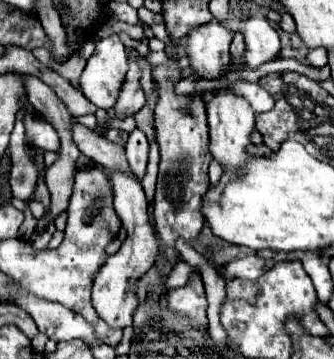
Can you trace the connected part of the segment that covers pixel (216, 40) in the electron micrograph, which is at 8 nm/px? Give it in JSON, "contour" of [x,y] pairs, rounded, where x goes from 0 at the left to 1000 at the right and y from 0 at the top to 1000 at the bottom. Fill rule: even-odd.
{"contour":[[[626,61],[572,78],[572,89],[560,89],[554,106],[554,145],[578,206],[608,223],[668,228],[668,217],[692,201],[686,123],[698,89],[650,61]]]}

